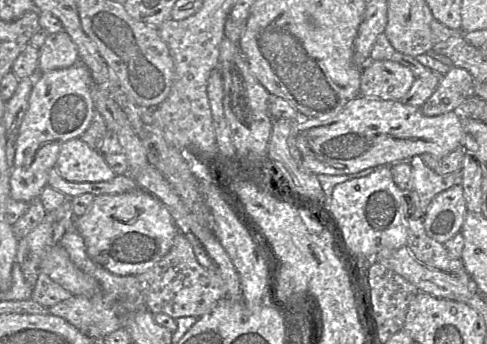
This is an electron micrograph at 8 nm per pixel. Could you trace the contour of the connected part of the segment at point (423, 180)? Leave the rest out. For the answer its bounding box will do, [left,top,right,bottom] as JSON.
[407,155,462,219]

